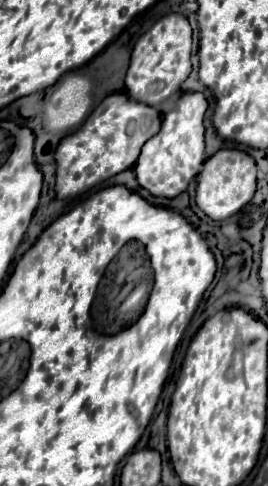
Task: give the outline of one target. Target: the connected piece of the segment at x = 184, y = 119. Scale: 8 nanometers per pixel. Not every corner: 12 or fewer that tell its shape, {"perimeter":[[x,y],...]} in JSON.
{"perimeter":[[186,91],[134,165],[156,197],[186,191],[204,163],[208,101]]}

